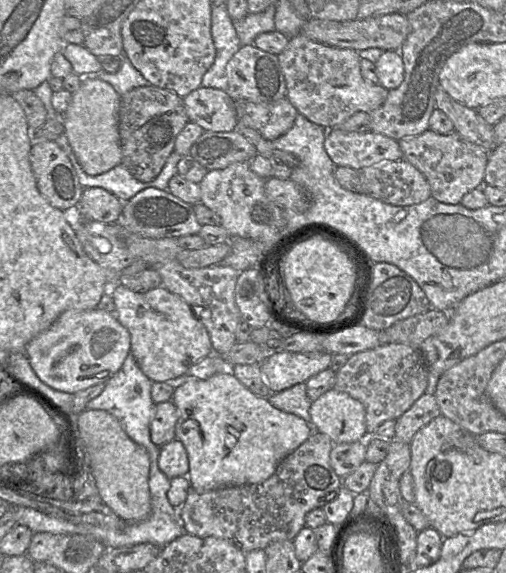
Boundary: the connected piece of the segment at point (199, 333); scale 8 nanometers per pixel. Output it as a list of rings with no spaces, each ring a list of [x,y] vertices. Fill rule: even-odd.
[[[116,284],[111,288],[110,292],[116,305],[116,317],[130,333],[131,353],[140,369],[152,382],[175,380],[186,374],[201,359],[213,354],[208,331],[191,306],[164,286],[147,292],[134,292],[121,284]]]

